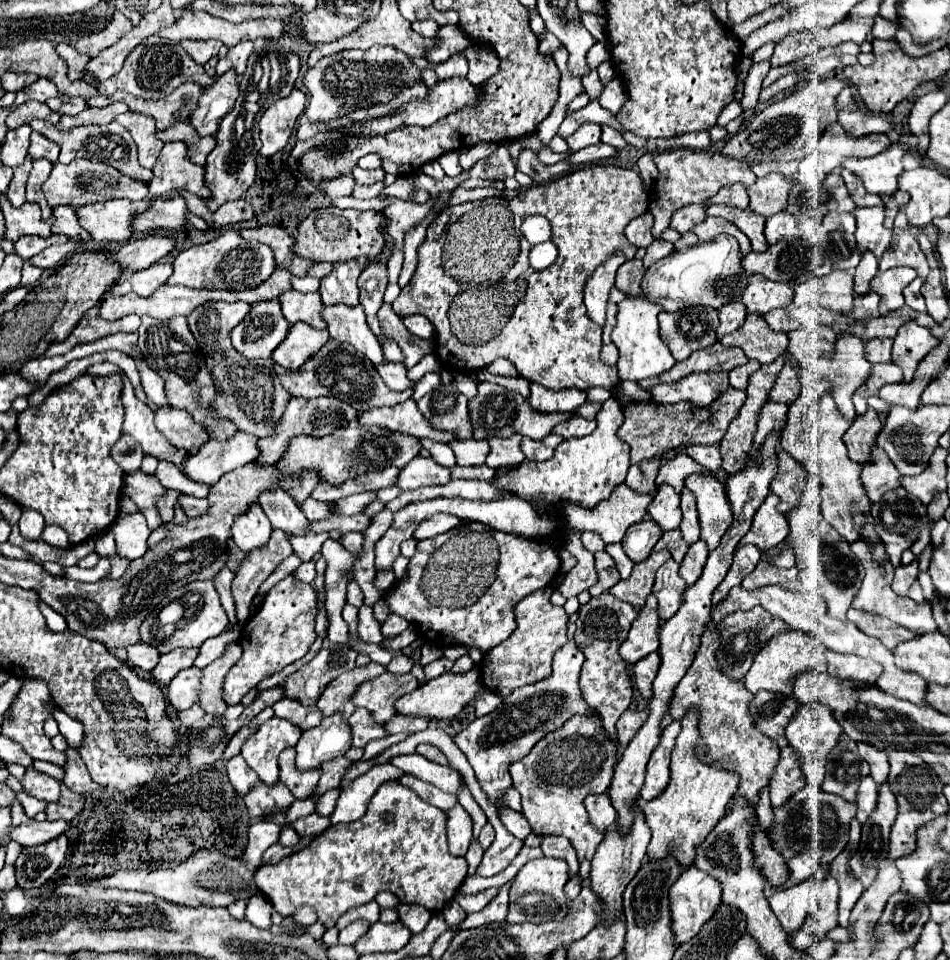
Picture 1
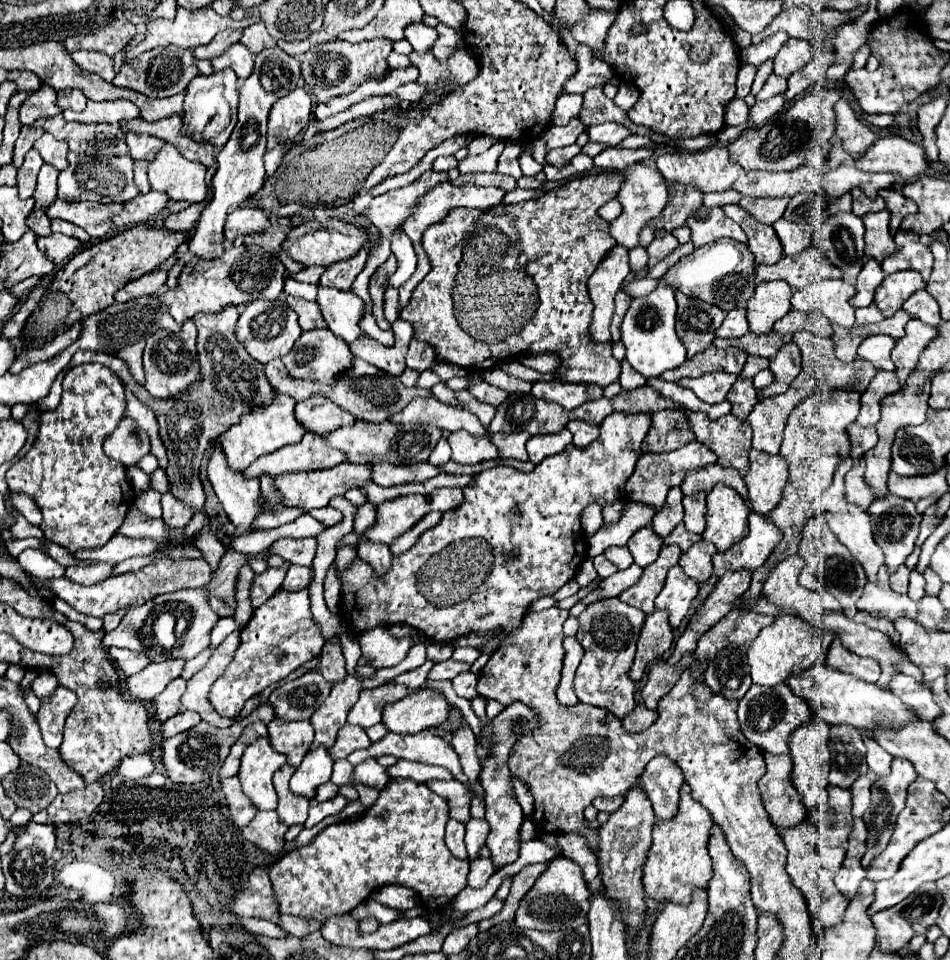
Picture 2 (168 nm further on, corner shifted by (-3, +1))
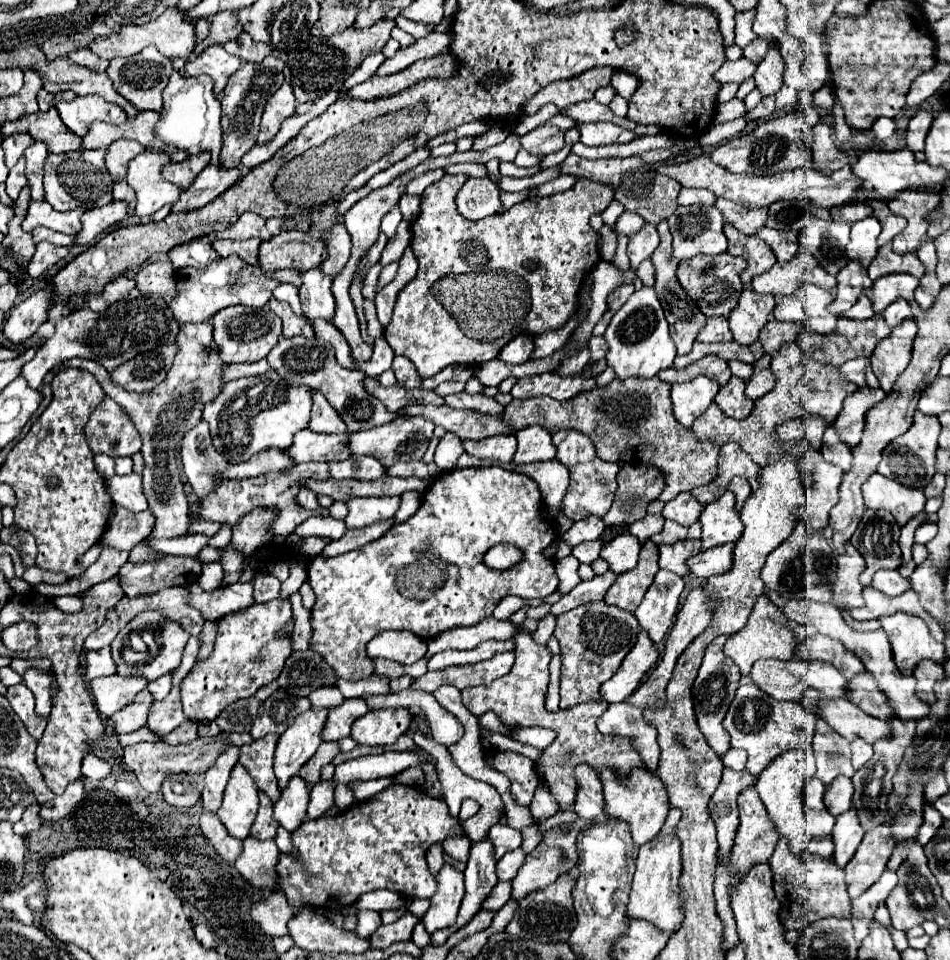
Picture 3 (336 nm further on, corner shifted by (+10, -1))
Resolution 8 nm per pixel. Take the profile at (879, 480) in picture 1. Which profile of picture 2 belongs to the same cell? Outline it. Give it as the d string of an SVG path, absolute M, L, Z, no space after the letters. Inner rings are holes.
M864 477L846 479L846 495L848 495L848 501L854 501L862 509L868 509L868 505L876 499L872 487L866 483Z

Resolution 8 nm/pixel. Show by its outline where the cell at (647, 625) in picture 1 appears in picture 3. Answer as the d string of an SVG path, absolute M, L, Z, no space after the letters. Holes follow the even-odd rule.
M645 631L639 633L639 639L635 647L629 651L629 655L623 659L619 671L601 687L601 697L607 703L619 703L627 701L631 693L637 689L645 673L657 663L659 651L655 643L649 639Z

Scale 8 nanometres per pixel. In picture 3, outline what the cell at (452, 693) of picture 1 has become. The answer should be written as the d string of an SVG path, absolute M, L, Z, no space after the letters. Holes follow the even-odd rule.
M403 707L369 711L353 723L351 737L359 745L391 745L399 735L407 733L409 725L411 715Z

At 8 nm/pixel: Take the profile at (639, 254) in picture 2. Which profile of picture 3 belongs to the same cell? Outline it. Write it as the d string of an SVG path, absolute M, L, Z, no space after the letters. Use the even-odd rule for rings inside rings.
M625 211L625 213L619 217L615 229L617 229L617 233L631 235L631 231L637 231L639 227L643 227L643 223L645 223L645 221L643 221L637 213L629 213L629 211Z

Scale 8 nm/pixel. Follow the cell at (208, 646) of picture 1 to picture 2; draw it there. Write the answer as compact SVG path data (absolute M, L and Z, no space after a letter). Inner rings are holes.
M212 647L204 649L204 651L198 653L194 659L188 659L188 661L186 661L186 667L184 667L184 671L182 671L182 677L184 677L184 679L190 679L194 673L198 673L198 671L208 663L210 655L212 655Z

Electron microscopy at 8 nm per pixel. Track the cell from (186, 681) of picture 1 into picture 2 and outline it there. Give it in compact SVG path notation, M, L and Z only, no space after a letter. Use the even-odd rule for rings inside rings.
M182 677L168 683L168 687L154 699L154 705L156 705L154 715L156 715L156 719L168 721L170 717L180 713L180 697L182 697L184 689L186 689L186 681Z

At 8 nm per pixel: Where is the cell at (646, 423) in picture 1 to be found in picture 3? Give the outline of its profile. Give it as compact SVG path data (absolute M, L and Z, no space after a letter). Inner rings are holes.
M731 377L729 383L717 393L715 403L725 411L725 415L733 419L745 419L751 413L754 402L744 394L746 382L737 377Z

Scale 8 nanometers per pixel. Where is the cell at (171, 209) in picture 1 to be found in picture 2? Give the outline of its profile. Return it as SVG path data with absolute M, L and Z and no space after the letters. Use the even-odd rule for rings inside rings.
M150 191L146 195L138 195L132 201L124 203L124 209L120 215L116 215L112 221L116 227L134 227L140 223L146 223L148 217L162 213L164 209L170 207L172 201L164 193Z

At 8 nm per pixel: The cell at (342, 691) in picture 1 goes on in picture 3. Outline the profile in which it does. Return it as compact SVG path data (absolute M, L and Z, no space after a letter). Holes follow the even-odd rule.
M305 711L295 717L283 735L279 735L273 771L281 791L317 751L325 719L327 711Z

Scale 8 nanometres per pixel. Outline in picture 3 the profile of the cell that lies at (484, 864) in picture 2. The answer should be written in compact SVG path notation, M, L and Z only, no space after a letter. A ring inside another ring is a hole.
M443 865L441 871L435 875L437 891L431 895L431 907L421 917L425 931L435 933L439 929L451 927L455 923L459 903L463 899L463 873L451 865Z

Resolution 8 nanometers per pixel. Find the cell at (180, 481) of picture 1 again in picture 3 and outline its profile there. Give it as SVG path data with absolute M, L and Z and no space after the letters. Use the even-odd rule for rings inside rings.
M135 473L127 477L113 475L111 479L105 481L105 487L111 493L115 505L123 505L125 509L131 509L131 511L147 509L147 499L141 489L141 475L135 475Z

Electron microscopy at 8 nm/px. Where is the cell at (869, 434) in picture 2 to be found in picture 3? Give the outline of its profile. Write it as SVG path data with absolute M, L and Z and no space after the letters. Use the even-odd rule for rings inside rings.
M827 427L823 433L823 451L825 451L825 459L837 467L841 467L843 471L847 471L851 467L851 447L847 447L845 443L841 443L835 437L835 429Z

